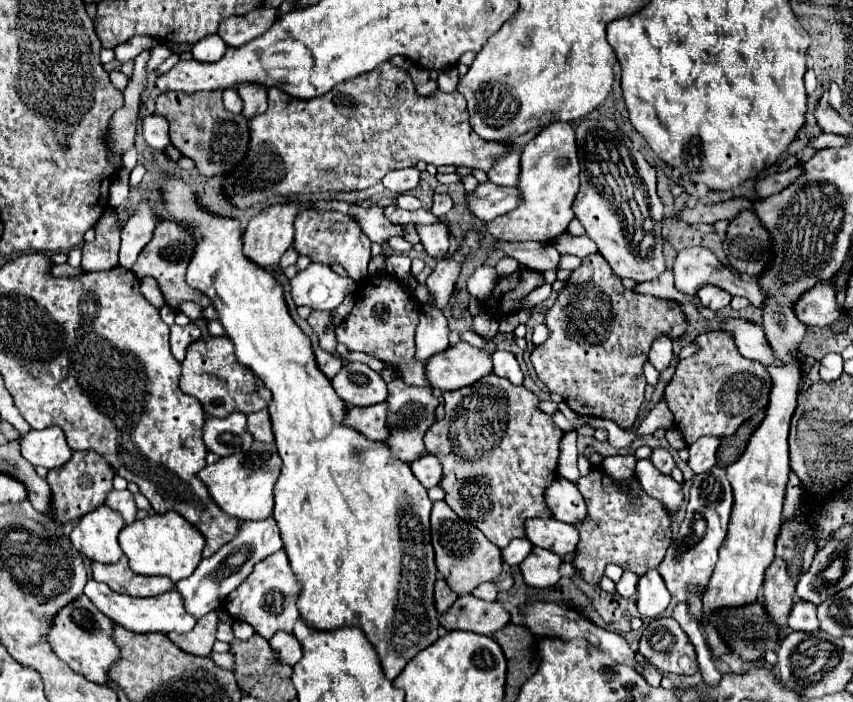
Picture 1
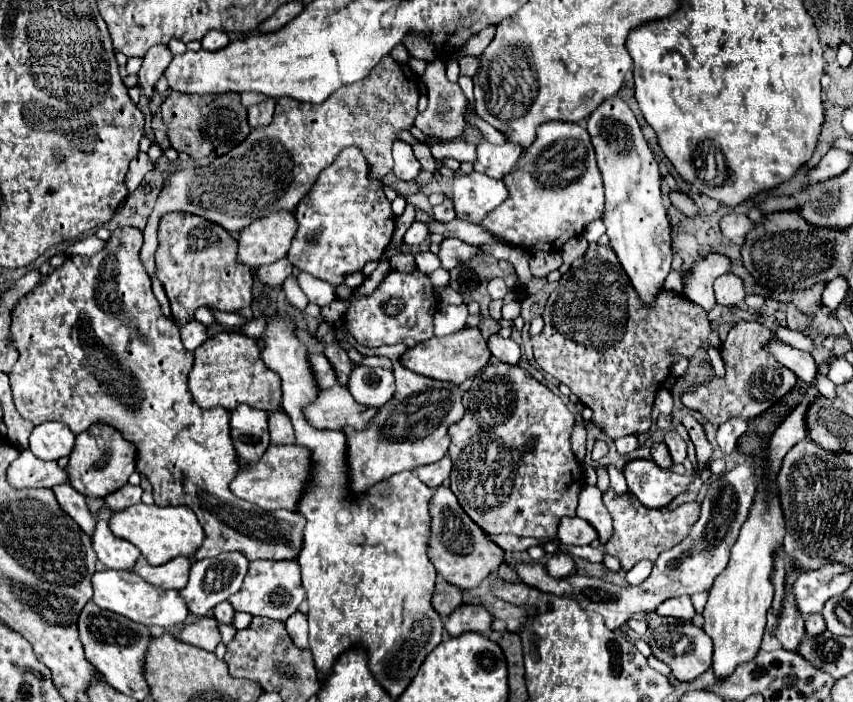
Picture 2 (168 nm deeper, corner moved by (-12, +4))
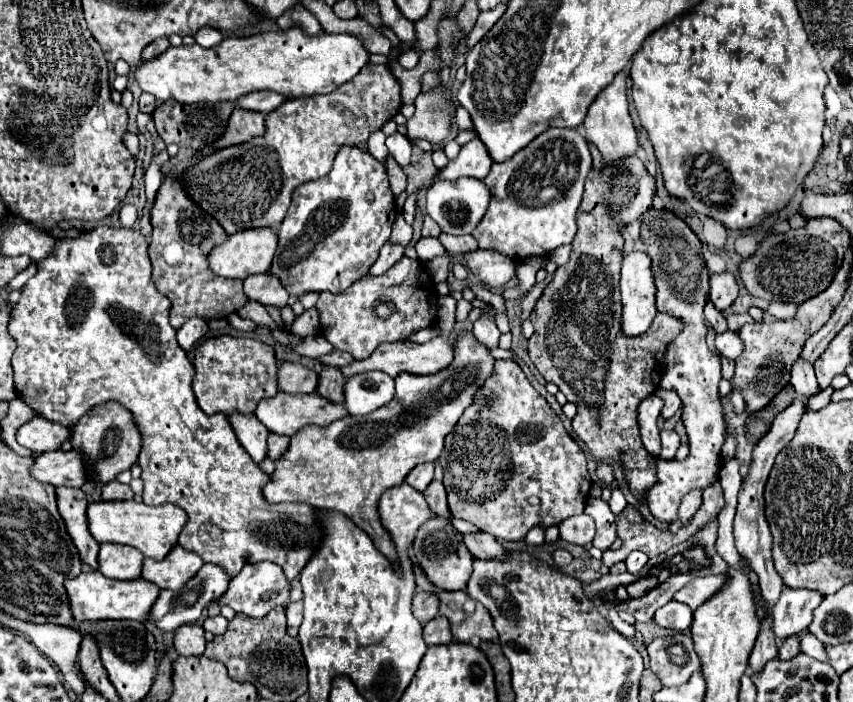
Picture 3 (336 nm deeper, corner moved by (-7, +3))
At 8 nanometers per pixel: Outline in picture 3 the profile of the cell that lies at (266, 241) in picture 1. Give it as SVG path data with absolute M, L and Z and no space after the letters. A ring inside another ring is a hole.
M252 228L252 230L242 230L232 234L224 244L214 246L208 256L210 270L216 276L222 278L234 278L234 280L244 280L252 274L262 274L270 268L270 262L274 258L274 246L278 244L278 236L270 228Z

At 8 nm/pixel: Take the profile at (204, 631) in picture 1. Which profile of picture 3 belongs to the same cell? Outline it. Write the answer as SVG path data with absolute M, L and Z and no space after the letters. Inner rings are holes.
M184 624L174 634L174 648L180 656L202 656L206 646L204 628L196 624Z

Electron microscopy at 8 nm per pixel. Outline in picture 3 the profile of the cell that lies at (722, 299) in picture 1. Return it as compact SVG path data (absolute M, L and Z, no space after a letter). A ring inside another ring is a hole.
M722 272L710 276L710 300L716 310L726 310L738 298L738 284L734 274Z

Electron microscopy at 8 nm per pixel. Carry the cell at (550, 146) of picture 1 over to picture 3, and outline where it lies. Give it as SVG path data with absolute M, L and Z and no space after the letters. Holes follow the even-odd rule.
M550 128L530 146L506 162L494 164L484 184L490 190L490 206L472 236L482 250L496 250L510 258L544 258L576 236L576 210L584 182L592 168L592 156L584 136L570 128Z

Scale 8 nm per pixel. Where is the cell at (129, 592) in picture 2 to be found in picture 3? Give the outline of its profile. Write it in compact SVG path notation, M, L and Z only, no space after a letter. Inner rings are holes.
M86 572L76 578L70 578L64 582L70 610L74 620L80 624L84 620L138 620L142 622L158 598L160 588L152 582L138 578L134 582L114 582L110 578L104 578L100 572Z

